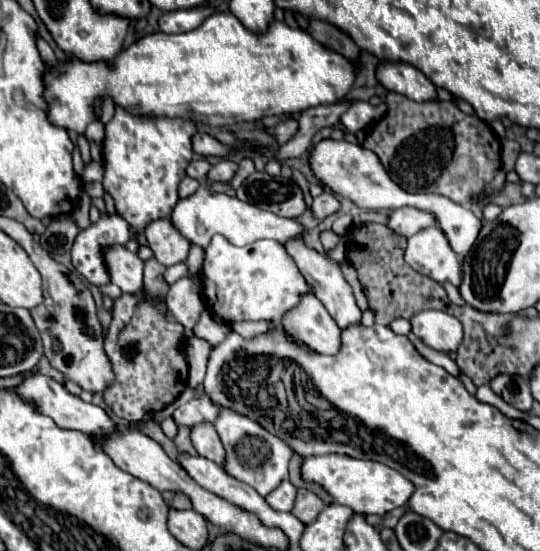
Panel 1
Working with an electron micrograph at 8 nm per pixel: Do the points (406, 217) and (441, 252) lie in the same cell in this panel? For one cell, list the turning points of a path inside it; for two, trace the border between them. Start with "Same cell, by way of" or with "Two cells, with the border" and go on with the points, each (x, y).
Two cells, with the border (407, 238), (412, 237), (412, 235), (415, 235), (416, 233), (419, 233), (422, 229), (437, 226)

